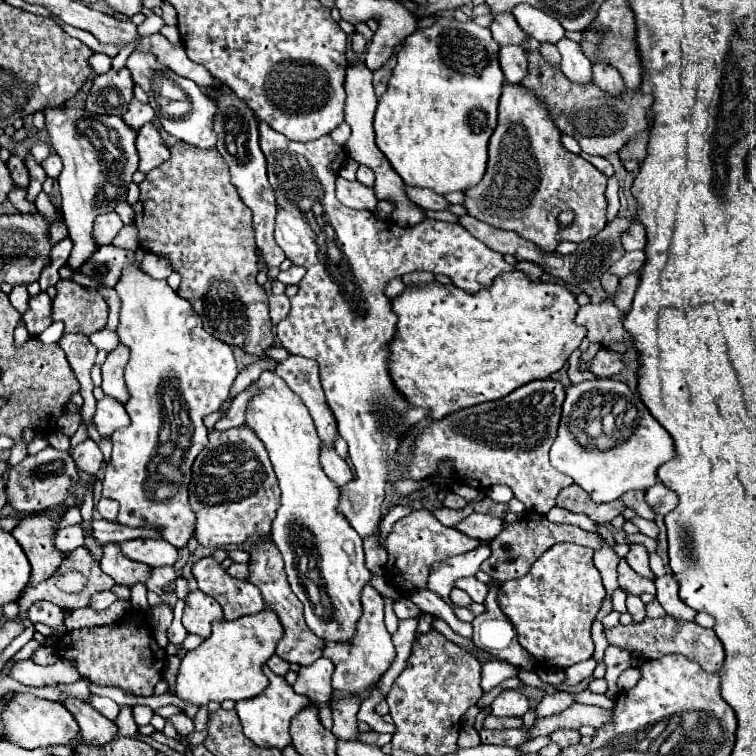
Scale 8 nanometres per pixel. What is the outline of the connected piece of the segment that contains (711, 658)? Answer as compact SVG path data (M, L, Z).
M670 616L662 618L646 618L642 624L630 624L630 626L616 626L606 630L606 638L610 644L620 646L628 652L640 652L644 654L646 660L662 658L666 654L682 654L702 666L706 672L718 672L722 662L724 662L724 648L722 642L718 640L716 632L710 628L702 628L696 622L676 622Z

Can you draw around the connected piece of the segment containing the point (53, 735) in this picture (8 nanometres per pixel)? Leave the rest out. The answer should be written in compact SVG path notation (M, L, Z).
M14 694L8 702L8 708L2 716L4 722L4 740L34 750L40 746L72 746L78 736L78 724L64 704L50 702L44 698L36 698L32 694Z

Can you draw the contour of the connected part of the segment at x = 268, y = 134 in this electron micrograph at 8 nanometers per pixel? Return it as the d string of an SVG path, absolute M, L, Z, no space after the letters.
M258 122L260 148L268 164L268 180L276 186L278 216L276 216L276 242L284 250L286 258L294 264L306 268L306 276L298 284L298 294L290 300L290 314L276 326L276 334L282 346L290 354L314 358L320 364L320 382L326 392L326 402L338 420L338 432L348 442L350 458L354 464L354 478L350 484L340 488L338 512L348 520L348 524L364 540L372 536L382 518L380 506L384 502L384 484L388 470L396 468L394 460L398 458L396 450L400 440L412 430L420 420L428 418L424 408L412 408L394 388L388 374L388 342L396 332L396 314L392 312L390 300L384 296L384 286L388 280L426 270L432 274L446 274L454 286L466 292L478 292L482 286L490 286L496 276L512 272L514 266L506 264L502 254L490 250L480 240L470 236L462 226L438 220L422 220L414 228L400 228L386 220L376 220L372 212L352 210L344 204L338 204L334 194L334 182L338 178L340 166L344 164L346 152L330 136L322 136L312 142L292 142L280 132L274 132L268 124Z

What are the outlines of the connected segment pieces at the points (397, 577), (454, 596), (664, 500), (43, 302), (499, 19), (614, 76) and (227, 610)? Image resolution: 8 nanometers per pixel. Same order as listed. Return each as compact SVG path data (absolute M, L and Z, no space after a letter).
M426 508L414 510L394 524L394 528L386 540L388 562L384 566L384 578L404 592L410 592L412 588L424 588L430 566L434 562L442 562L450 556L470 552L470 550L478 548L478 544L480 544L478 540L458 532L456 528L442 526Z
M454 588L454 590L450 592L450 602L456 604L456 606L460 606L460 608L468 608L468 606L472 604L472 598L470 598L466 592Z
M656 482L648 492L646 492L646 502L654 508L656 514L666 516L668 512L674 510L674 506L678 504L678 496L666 488L662 482Z
M40 292L38 296L30 298L30 308L22 316L30 336L38 336L42 330L46 330L52 324L52 300L48 294Z
M510 12L496 14L490 30L492 30L494 40L500 46L516 44L516 46L522 46L524 50L538 50L540 48L540 42L536 42L534 38L526 36L526 32L522 32L522 28L518 26L518 22L514 20L514 16Z
M594 64L592 66L594 72L594 84L598 88L602 88L602 92L610 94L610 96L622 96L626 92L626 86L622 82L622 76L608 64Z
M206 556L192 566L192 574L198 582L198 588L212 596L224 612L226 620L236 620L240 616L256 614L264 608L264 600L260 590L246 582L232 578L216 560L214 556Z

